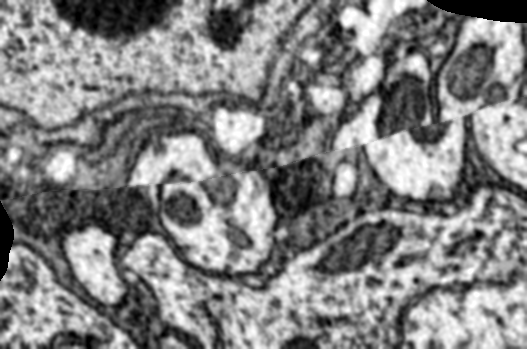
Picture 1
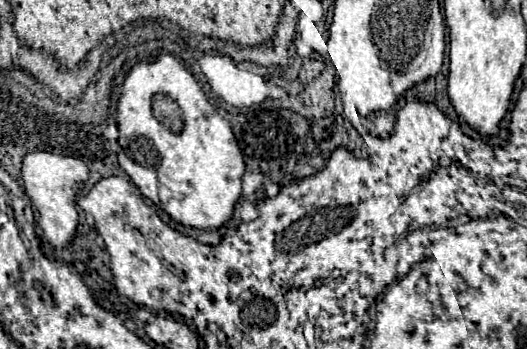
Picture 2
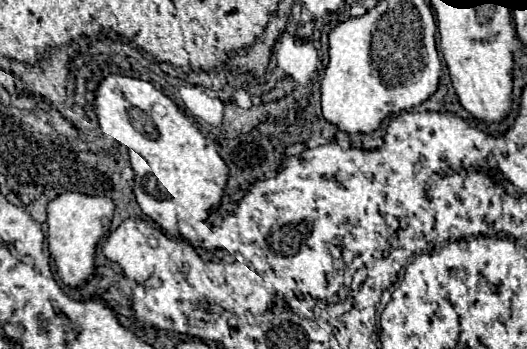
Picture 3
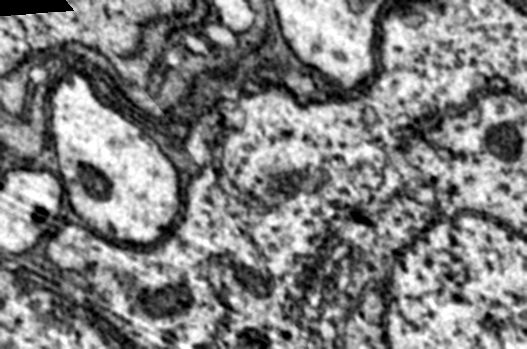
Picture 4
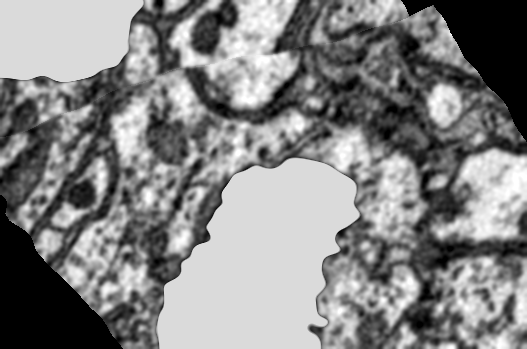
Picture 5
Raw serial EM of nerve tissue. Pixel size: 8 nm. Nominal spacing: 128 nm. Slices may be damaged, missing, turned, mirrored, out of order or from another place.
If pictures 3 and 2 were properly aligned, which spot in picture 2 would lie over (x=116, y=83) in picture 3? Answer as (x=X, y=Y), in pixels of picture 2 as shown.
(x=140, y=55)

